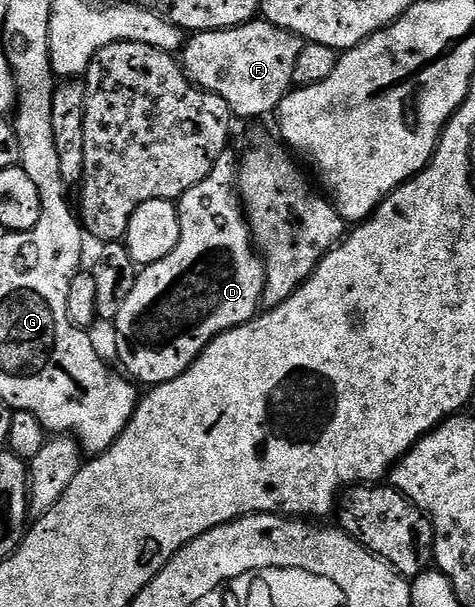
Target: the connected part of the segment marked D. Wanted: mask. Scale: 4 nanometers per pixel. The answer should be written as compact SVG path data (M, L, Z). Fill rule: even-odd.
M225 153L214 169L194 189L187 191L178 201L180 236L174 253L151 263L136 276L134 289L122 305L122 313L114 320L116 327L116 355L123 370L137 384L155 385L174 381L200 354L212 339L255 319L264 298L264 260L260 258L252 241L252 230L244 217L244 208L236 190L237 156Z

